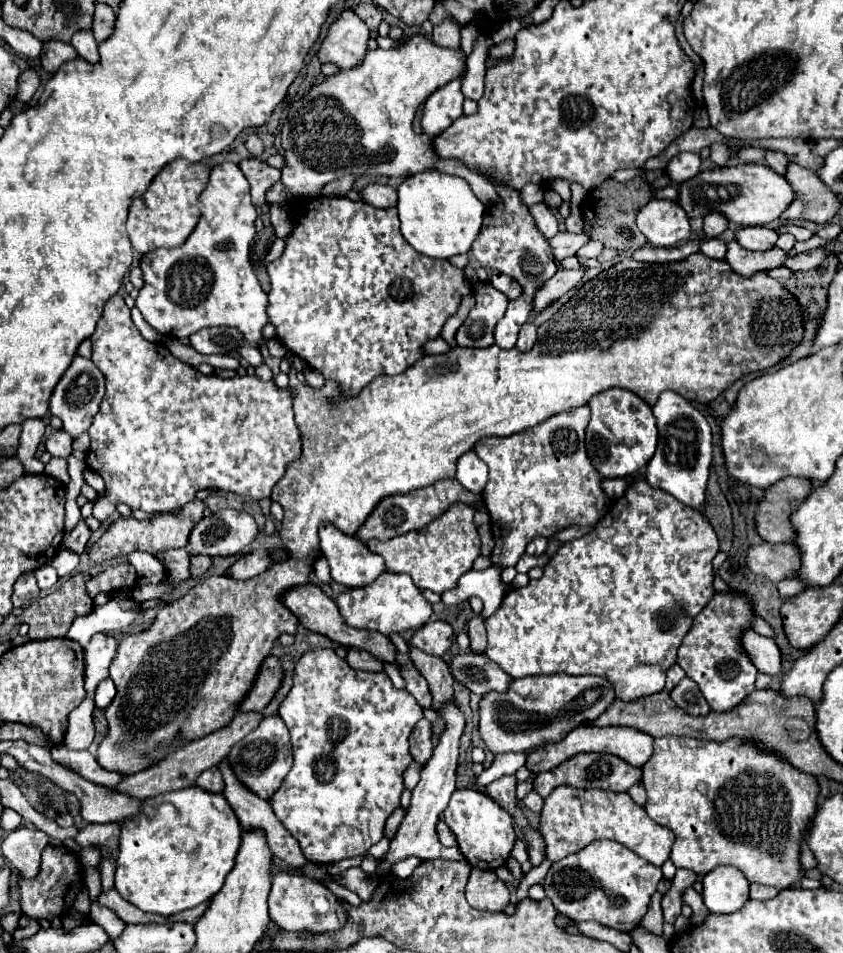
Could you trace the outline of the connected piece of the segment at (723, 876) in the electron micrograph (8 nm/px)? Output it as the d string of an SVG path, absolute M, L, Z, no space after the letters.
M718 866L708 872L702 880L704 904L714 914L730 914L738 912L750 896L750 882L746 882L744 874L738 868Z

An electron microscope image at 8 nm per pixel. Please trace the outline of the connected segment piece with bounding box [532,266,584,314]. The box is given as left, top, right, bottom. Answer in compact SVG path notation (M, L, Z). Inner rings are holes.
M584 266L580 270L558 270L552 278L548 278L546 286L542 286L542 290L538 290L538 294L534 296L532 314L544 312L550 304L558 302L568 290L572 290L578 284L582 274L584 274Z

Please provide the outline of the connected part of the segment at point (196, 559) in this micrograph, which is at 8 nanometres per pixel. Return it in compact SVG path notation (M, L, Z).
M194 554L190 558L190 578L200 578L210 566L210 558L206 554Z

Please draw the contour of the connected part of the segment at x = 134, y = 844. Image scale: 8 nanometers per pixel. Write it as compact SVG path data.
M188 786L184 790L146 798L142 800L142 810L138 814L118 824L122 826L122 834L114 886L122 894L122 898L136 908L162 916L172 916L182 910L194 908L218 894L226 874L234 868L234 858L240 848L242 836L242 826L238 826L238 818L234 818L234 810L230 810L224 794L206 792L198 786Z

